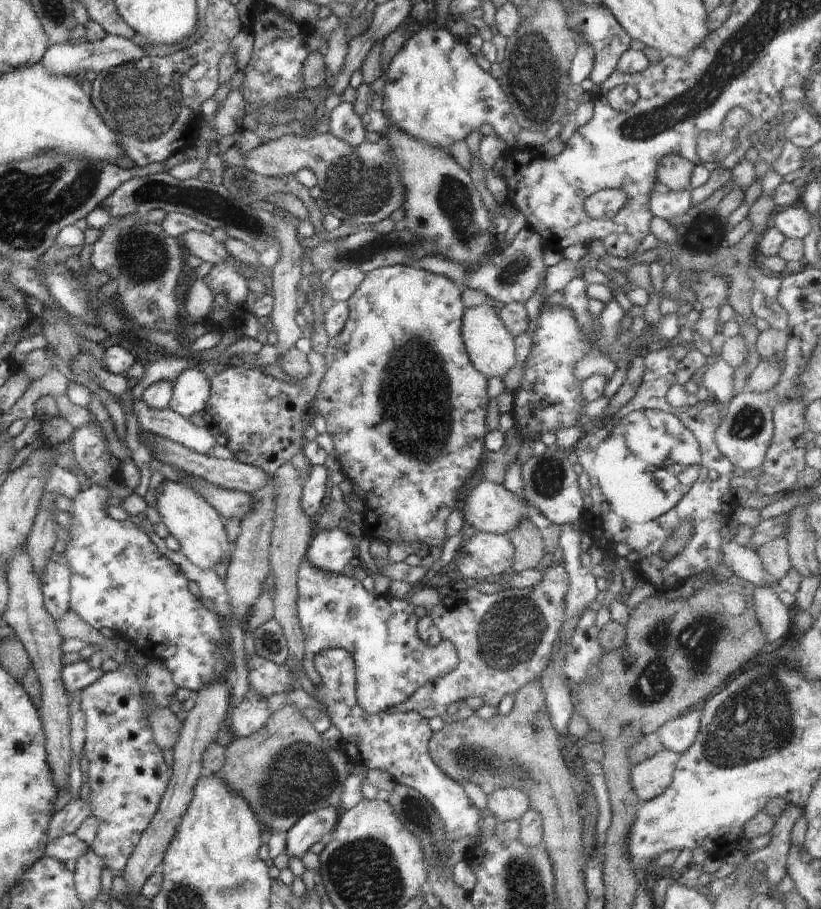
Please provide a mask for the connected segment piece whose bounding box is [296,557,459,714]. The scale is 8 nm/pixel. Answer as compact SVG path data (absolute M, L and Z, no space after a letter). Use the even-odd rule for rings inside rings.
M307 557L302 561L298 571L298 580L297 580L297 614L299 618L299 624L303 632L303 641L304 641L304 652L303 652L303 669L306 672L308 678L313 682L314 685L319 685L320 675L319 672L315 669L313 658L322 651L328 649L344 649L350 656L352 656L355 662L355 674L356 674L356 698L354 702L358 706L365 710L368 714L379 713L386 709L390 709L405 700L408 700L421 686L424 686L427 682L434 681L435 678L447 675L449 672L452 672L459 663L459 656L456 650L456 647L448 639L442 639L439 643L435 645L430 645L426 641L420 639L417 633L416 624L418 618L414 615L414 605L408 599L395 599L394 597L386 595L373 595L369 594L362 583L354 578L347 577L346 575L337 575L332 574L323 570L320 570L318 567L312 566L309 563ZM358 609L356 616L351 616L350 611Z

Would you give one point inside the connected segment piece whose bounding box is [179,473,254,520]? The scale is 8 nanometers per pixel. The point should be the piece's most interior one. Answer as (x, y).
(228, 503)

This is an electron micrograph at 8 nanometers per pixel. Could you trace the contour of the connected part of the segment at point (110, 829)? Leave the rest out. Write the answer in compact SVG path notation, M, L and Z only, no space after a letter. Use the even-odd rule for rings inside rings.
M132 661L120 664L119 673L106 674L81 690L81 707L86 716L86 739L83 747L88 758L89 787L93 816L100 819L100 828L90 848L103 860L103 864L112 870L114 877L122 877L126 863L156 814L165 793L172 771L164 761L163 752L156 746L153 730L141 711L141 686Z

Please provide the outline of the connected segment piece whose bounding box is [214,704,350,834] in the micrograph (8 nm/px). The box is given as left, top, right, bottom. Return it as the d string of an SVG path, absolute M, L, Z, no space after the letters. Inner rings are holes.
M286 704L283 708L279 709L275 713L270 715L268 722L258 730L257 733L251 734L247 737L237 737L228 746L226 746L226 758L225 764L222 768L214 774L217 774L219 779L227 783L227 786L234 792L241 794L241 797L250 805L252 812L257 815L257 819L263 828L269 828L270 832L285 834L298 822L299 818L302 818L306 813L311 813L312 811L323 809L326 807L336 807L339 808L341 792L344 783L349 777L349 771L347 765L349 763L346 754L342 751L342 748L330 747L327 743L322 742L321 733L319 733L307 720L304 715L299 711L295 704Z

